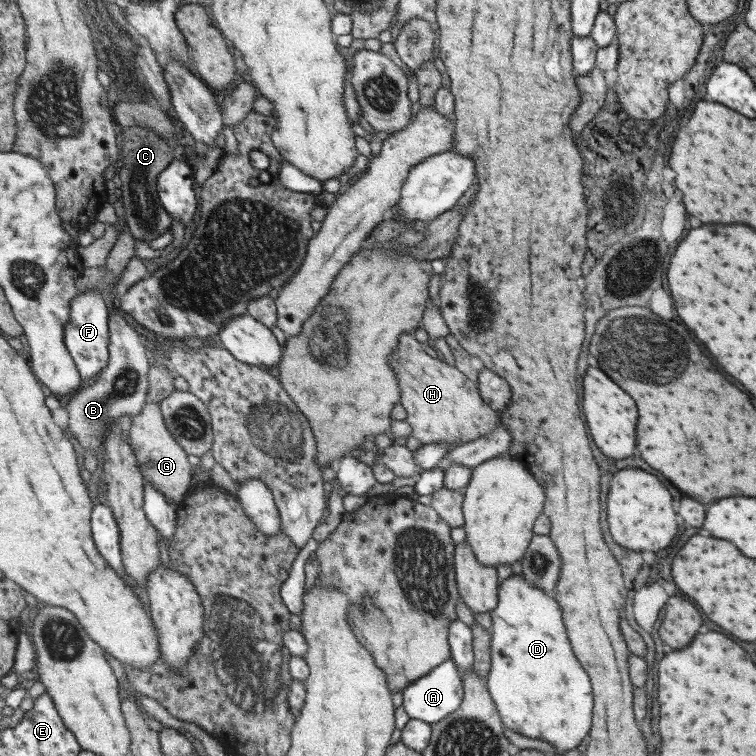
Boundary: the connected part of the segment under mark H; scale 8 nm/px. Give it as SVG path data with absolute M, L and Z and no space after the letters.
M405 334L401 336L401 344L393 350L390 356L391 368L396 372L400 387L401 387L401 400L408 410L409 424L412 424L412 436L424 444L433 443L449 443L454 448L468 443L472 440L480 439L482 436L492 433L498 428L500 424L500 415L497 410L484 400L484 396L480 393L480 386L473 380L468 380L467 376L457 370L454 366L449 366L443 358L429 351L425 344L413 334Z

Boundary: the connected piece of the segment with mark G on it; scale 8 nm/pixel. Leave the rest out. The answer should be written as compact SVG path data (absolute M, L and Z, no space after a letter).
M145 403L142 411L131 418L130 443L136 450L145 484L153 484L161 494L174 504L181 504L191 488L191 462L185 449L169 430L160 403Z

